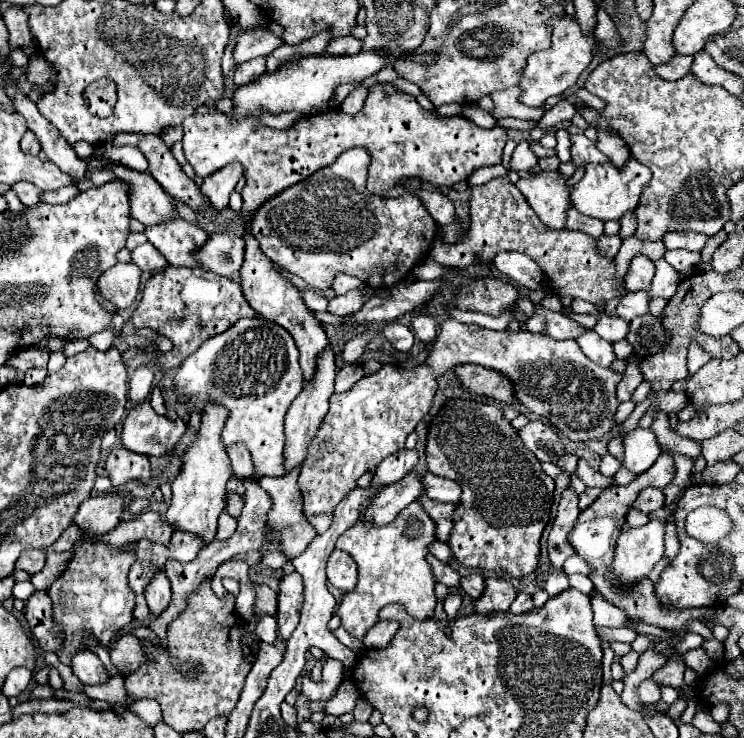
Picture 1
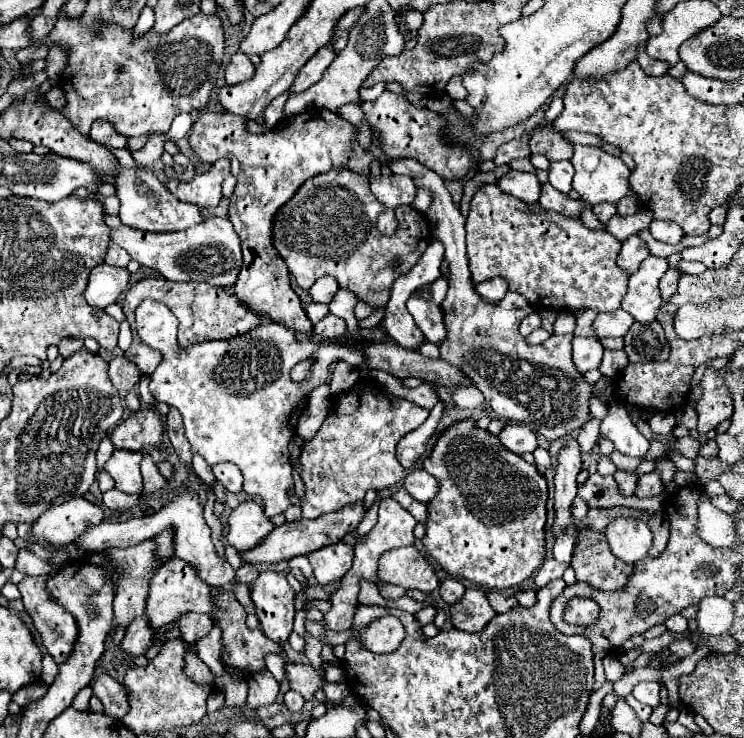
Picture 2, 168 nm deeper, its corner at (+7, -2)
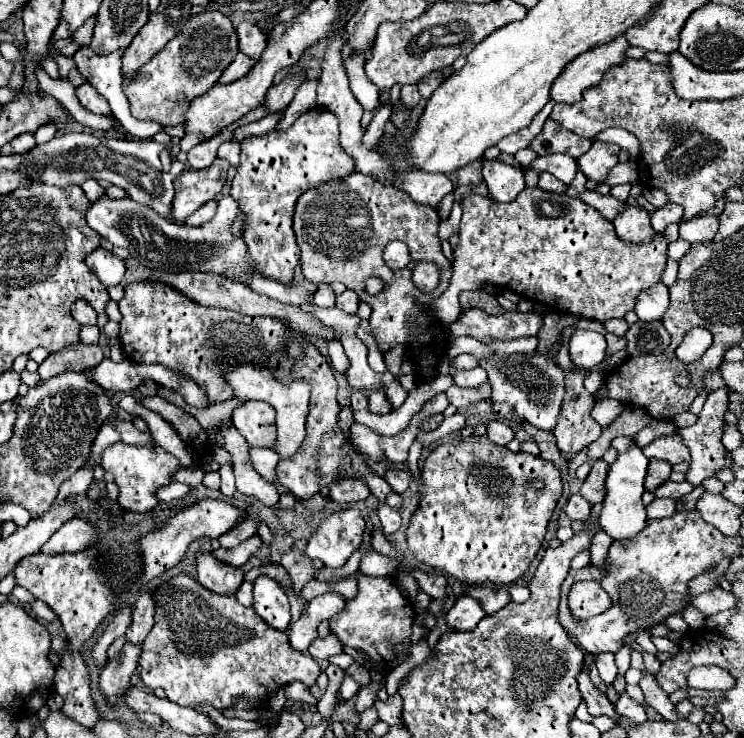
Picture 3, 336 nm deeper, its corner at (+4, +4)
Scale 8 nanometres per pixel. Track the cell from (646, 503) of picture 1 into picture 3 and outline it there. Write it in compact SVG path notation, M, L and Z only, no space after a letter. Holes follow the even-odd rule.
M650 460L644 488L648 492L652 492L654 488L658 488L660 484L664 484L670 478L670 472L672 472L672 466L668 462L664 462L664 460Z

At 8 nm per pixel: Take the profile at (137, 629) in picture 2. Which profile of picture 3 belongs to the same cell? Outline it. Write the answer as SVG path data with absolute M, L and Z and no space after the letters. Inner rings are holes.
M124 644L118 658L110 658L100 674L100 690L114 702L130 688L130 676L140 660L140 644Z

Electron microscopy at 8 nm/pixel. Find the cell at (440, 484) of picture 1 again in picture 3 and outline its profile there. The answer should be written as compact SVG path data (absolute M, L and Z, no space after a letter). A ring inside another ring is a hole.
M390 468L384 476L384 480L400 494L404 494L410 488L410 472L408 470L398 470L398 468Z

